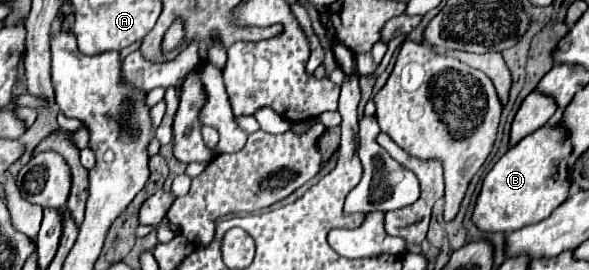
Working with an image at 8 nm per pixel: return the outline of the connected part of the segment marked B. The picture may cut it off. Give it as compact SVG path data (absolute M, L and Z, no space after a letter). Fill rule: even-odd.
M551 124L531 132L509 152L505 152L483 180L473 212L477 228L483 232L515 232L523 226L545 220L569 196L569 174L567 166L565 172L561 170L561 160L567 158L571 150L569 132L557 124Z

